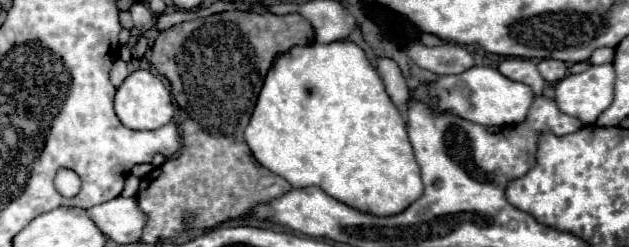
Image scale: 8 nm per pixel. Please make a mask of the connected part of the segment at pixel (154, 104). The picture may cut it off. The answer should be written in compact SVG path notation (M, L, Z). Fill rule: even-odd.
M136 70L132 72L116 90L114 98L114 112L118 120L132 130L156 130L164 124L168 124L174 116L174 106L172 106L172 96L162 84L158 76L154 76L148 70Z

